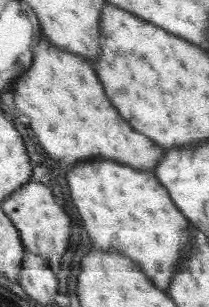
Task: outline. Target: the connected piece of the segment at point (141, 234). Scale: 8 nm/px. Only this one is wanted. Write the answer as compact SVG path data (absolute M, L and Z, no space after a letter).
M101 159L76 164L67 169L67 191L71 193L70 206L78 209L81 215L89 239L95 249L104 251L116 251L131 257L139 263L139 268L151 278L153 284L166 291L172 283L173 276L178 272L180 260L186 257L186 251L190 249L193 237L190 234L188 218L177 210L175 202L168 192L168 188L160 184L159 178L153 171L133 168L124 162Z

